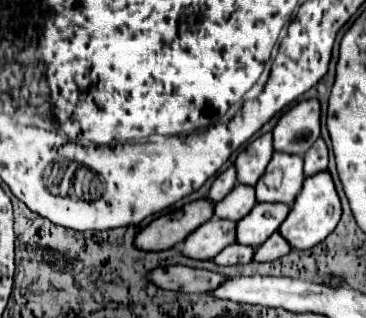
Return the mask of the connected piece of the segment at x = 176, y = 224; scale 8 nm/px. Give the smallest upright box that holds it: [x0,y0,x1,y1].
[135,199,213,251]

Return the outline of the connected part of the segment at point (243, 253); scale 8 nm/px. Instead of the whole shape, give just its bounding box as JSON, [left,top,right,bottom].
[213,243,255,265]

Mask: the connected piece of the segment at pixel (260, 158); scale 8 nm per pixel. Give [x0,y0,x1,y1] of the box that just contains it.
[235,133,273,187]

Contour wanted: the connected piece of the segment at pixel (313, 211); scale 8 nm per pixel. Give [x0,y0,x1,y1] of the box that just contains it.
[279,171,341,249]

